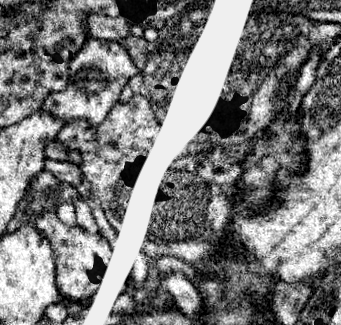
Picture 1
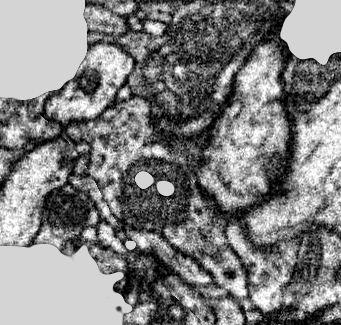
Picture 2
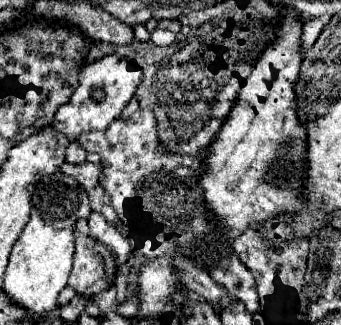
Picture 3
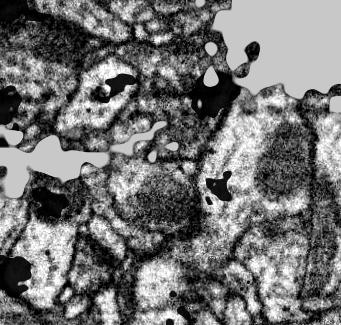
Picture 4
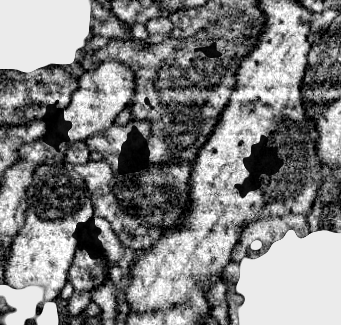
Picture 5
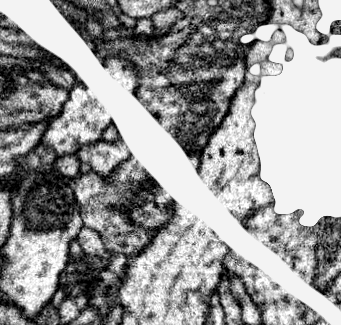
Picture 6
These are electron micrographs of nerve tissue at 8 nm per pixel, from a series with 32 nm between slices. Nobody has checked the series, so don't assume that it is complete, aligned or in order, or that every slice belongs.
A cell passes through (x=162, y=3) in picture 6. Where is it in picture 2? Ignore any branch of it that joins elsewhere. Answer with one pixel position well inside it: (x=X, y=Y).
(x=120, y=3)

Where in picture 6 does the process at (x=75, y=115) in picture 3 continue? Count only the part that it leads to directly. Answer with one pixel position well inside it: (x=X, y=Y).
(x=93, y=106)

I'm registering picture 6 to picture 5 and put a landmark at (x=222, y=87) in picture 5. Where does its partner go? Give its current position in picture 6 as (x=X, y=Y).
(x=237, y=71)

